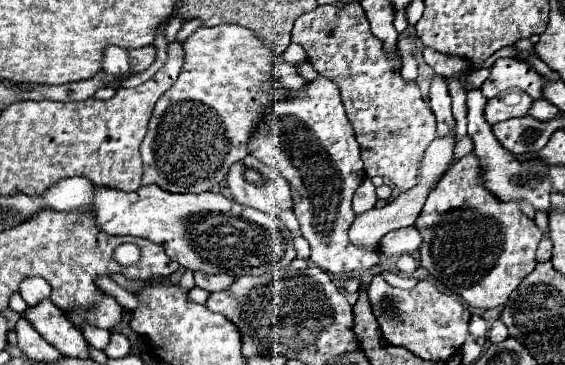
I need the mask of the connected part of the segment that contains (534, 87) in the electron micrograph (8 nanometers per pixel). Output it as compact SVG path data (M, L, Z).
M498 58L492 68L488 80L482 84L482 94L486 98L496 96L498 92L506 88L522 88L528 92L534 100L540 98L542 90L542 78L522 60L516 58Z

